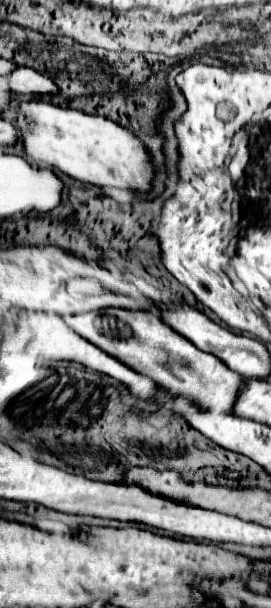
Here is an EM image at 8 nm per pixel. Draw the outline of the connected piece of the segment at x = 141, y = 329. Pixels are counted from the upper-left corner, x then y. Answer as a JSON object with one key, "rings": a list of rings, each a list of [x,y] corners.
{"rings":[[[107,307],[67,315],[63,319],[81,337],[97,343],[97,347],[109,351],[109,355],[117,355],[117,359],[129,363],[129,367],[135,371],[157,379],[157,383],[163,383],[163,387],[177,391],[177,395],[189,395],[191,399],[205,403],[205,407],[217,407],[217,411],[233,411],[233,395],[237,395],[237,383],[241,383],[241,377],[225,367],[225,363],[221,363],[217,357],[197,349],[193,343],[183,339],[183,335],[161,323],[155,313]]]}

